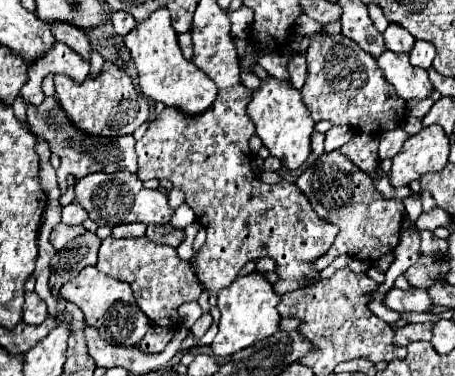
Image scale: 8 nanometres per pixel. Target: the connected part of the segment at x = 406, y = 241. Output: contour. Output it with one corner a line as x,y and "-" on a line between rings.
402,231
400,245
394,249
394,255
396,255
396,261
390,265
390,269
386,273
386,283
379,285
378,289
370,297
371,301
391,289
396,277
402,275
410,267
410,263
414,263
418,259
418,255
422,255
420,253
420,239
418,239
418,235
414,231

